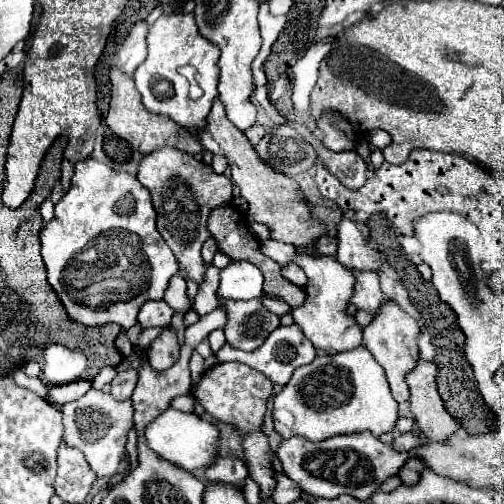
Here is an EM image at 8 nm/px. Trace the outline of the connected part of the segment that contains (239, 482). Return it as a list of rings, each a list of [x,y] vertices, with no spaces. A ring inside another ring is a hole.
[[[220,456],[206,472],[204,472],[204,480],[208,482],[228,482],[234,484],[238,488],[244,486],[244,480],[248,476],[246,464],[240,458],[234,456]]]

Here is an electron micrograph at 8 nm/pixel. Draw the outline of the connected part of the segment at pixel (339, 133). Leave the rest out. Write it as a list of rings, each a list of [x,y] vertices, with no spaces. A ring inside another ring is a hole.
[[[326,112],[318,120],[318,128],[324,132],[322,142],[334,150],[334,152],[344,152],[344,150],[354,150],[354,132],[352,126],[338,116],[336,112]]]

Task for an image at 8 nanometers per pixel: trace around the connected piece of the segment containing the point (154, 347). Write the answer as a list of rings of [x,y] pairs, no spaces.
[[[166,326],[160,336],[148,348],[148,362],[154,370],[170,368],[180,356],[180,344],[176,338],[176,330]]]

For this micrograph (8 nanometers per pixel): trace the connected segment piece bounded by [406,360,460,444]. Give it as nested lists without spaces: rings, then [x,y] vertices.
[[[418,360],[418,366],[408,376],[410,386],[410,410],[418,428],[434,442],[446,442],[458,432],[460,424],[448,414],[444,402],[436,390],[436,366],[432,362]]]

